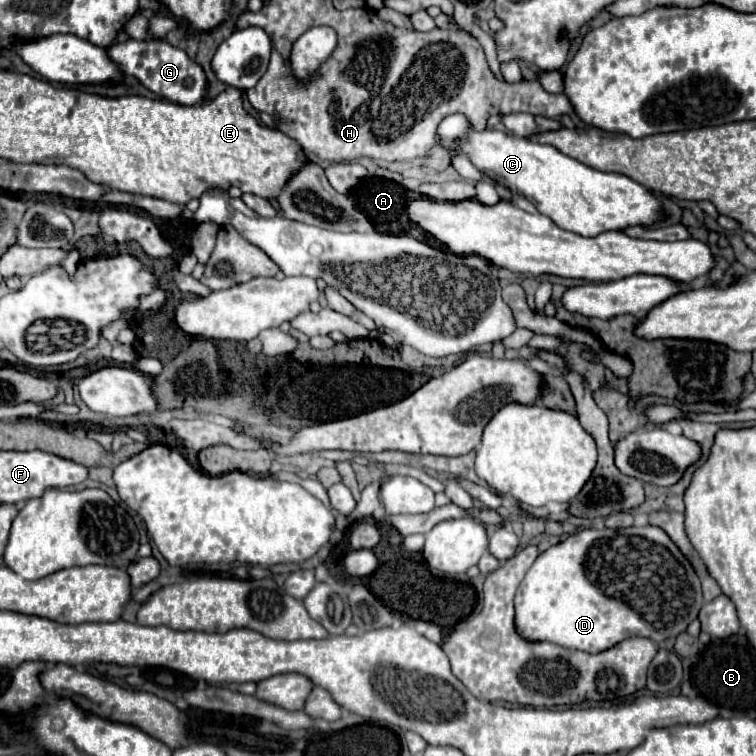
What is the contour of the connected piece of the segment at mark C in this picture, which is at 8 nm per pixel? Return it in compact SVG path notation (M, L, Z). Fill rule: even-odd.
M463 113L443 117L437 127L437 137L443 149L465 155L497 185L529 199L539 213L551 217L567 231L579 231L579 235L599 235L599 231L607 229L621 231L629 225L651 225L661 215L661 203L657 197L633 179L587 167L551 145L515 137L497 129L477 131Z

